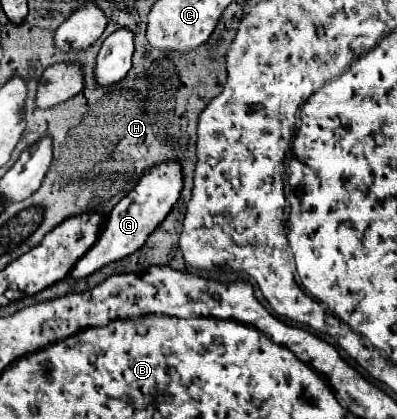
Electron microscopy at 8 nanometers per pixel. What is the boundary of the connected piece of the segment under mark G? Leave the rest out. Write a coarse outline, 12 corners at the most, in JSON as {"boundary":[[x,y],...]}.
{"boundary":[[182,164],[150,166],[72,268],[86,278],[140,250],[182,190]]}

